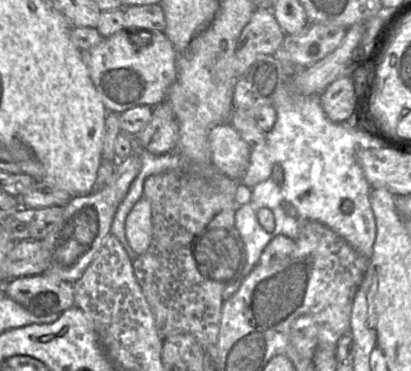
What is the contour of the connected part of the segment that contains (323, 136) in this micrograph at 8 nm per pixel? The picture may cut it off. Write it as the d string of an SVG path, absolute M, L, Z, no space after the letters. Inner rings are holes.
M289 76L285 83L281 86L279 91L277 92L275 99L274 99L274 107L276 109L276 122L272 128L271 131L266 133L265 137L265 143L262 145L258 145L255 148L252 148L251 150L251 156L250 156L250 164L249 167L245 173L245 175L241 179L241 183L245 184L246 186L250 187L252 189L251 191L251 199L250 201L242 206L237 206L237 210L235 212L235 222L236 222L236 228L242 238L242 241L245 245L246 249L246 264L242 270L241 278L245 278L252 270L253 268L259 263L260 256L264 250L264 248L268 245L268 243L277 235L285 235L286 237L289 237L292 240L296 240L299 236L301 228L304 226L304 224L308 221L317 221L320 222L330 229L332 229L334 232L336 232L338 235L340 235L343 239L345 239L353 249L355 249L358 253L366 257L367 259L370 259L372 252L373 252L373 246L376 238L376 222L375 217L371 208L370 203L370 192L371 187L368 184L363 171L361 167L359 166L357 160L356 160L356 151L358 149L358 146L355 143L354 137L352 133L349 130L349 123L334 123L330 121L327 116L325 115L321 103L320 103L320 96L318 95L301 95L299 94L293 84L292 84L292 77ZM275 164L280 164L283 168L284 172L284 181L281 185L278 185L272 178L272 168ZM288 202L291 203L295 209L296 209L296 215L295 216L289 216L285 213L283 210L283 203ZM260 208L269 208L274 215L274 223L275 227L272 232L267 232L259 223L257 218L257 211Z

